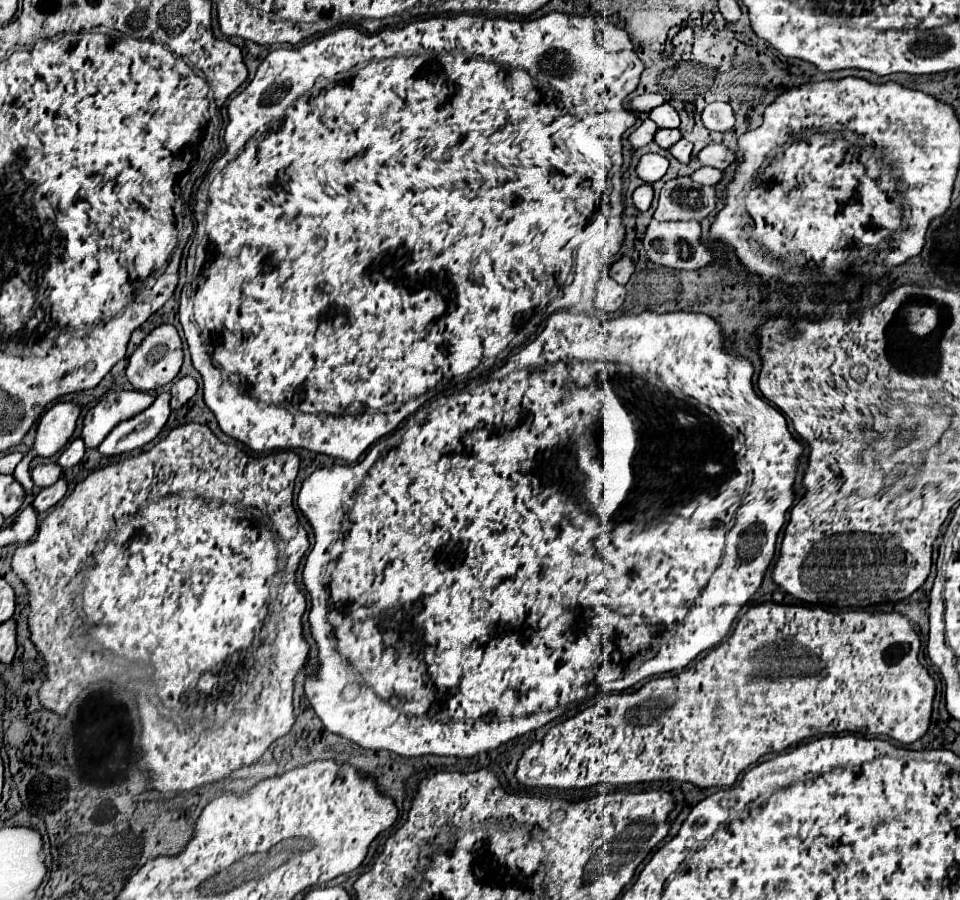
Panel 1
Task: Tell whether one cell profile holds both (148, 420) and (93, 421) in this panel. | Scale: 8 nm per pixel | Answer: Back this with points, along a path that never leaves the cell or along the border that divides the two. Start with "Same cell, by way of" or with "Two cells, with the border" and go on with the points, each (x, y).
Two cells, with the border (98, 449), (98, 446), (116, 424), (129, 420), (132, 416), (137, 416), (146, 408), (152, 406), (157, 395)

